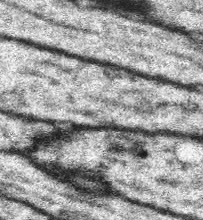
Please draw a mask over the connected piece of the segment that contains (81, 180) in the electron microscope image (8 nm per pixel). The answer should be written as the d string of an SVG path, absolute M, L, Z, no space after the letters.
M52 163L42 164L40 167L44 172L47 172L54 178L67 180L72 187L84 194L102 196L114 193L111 192L108 183L100 175L93 177L92 175L88 175L88 172L70 171Z

